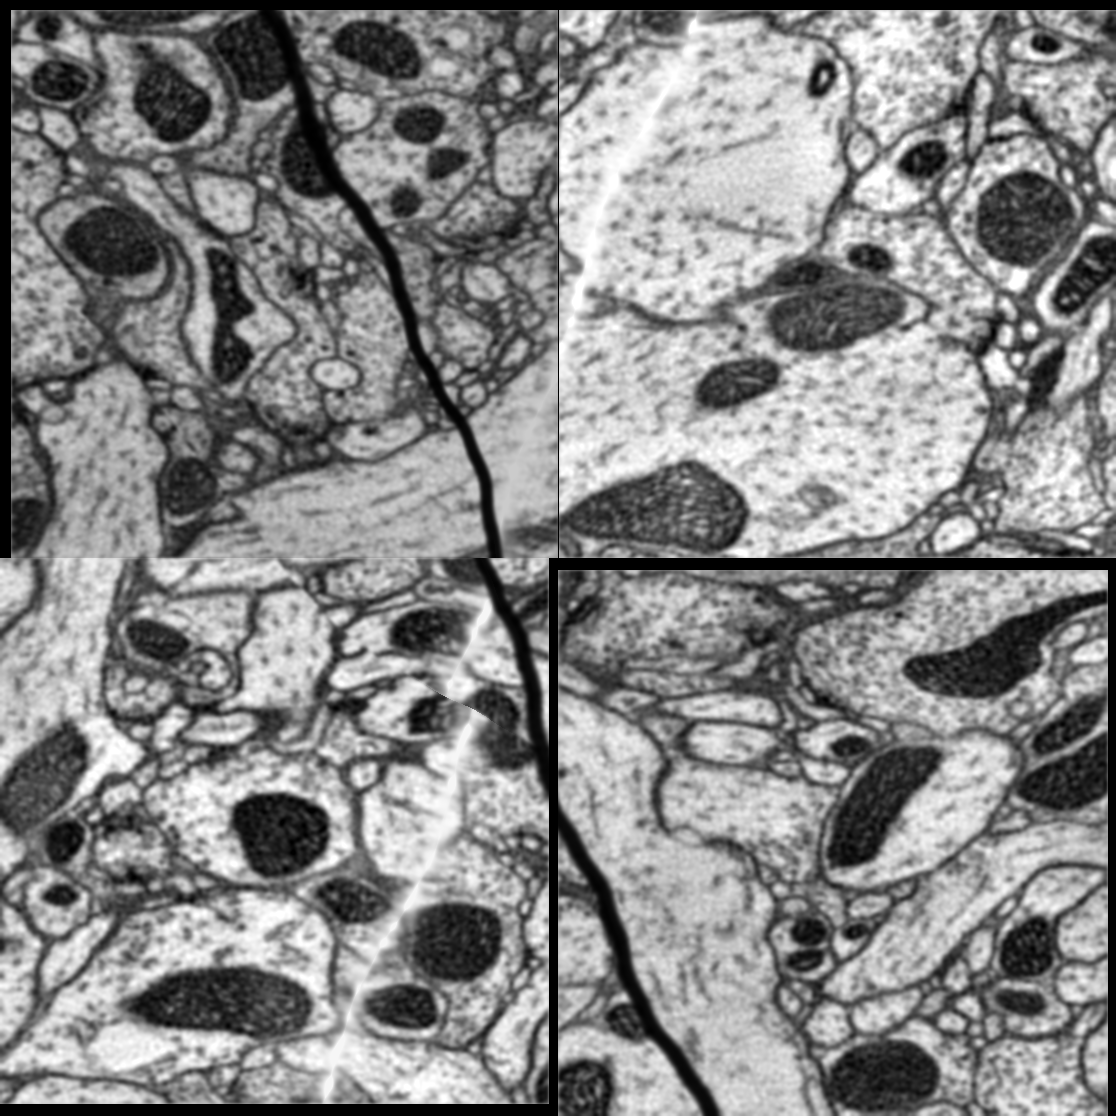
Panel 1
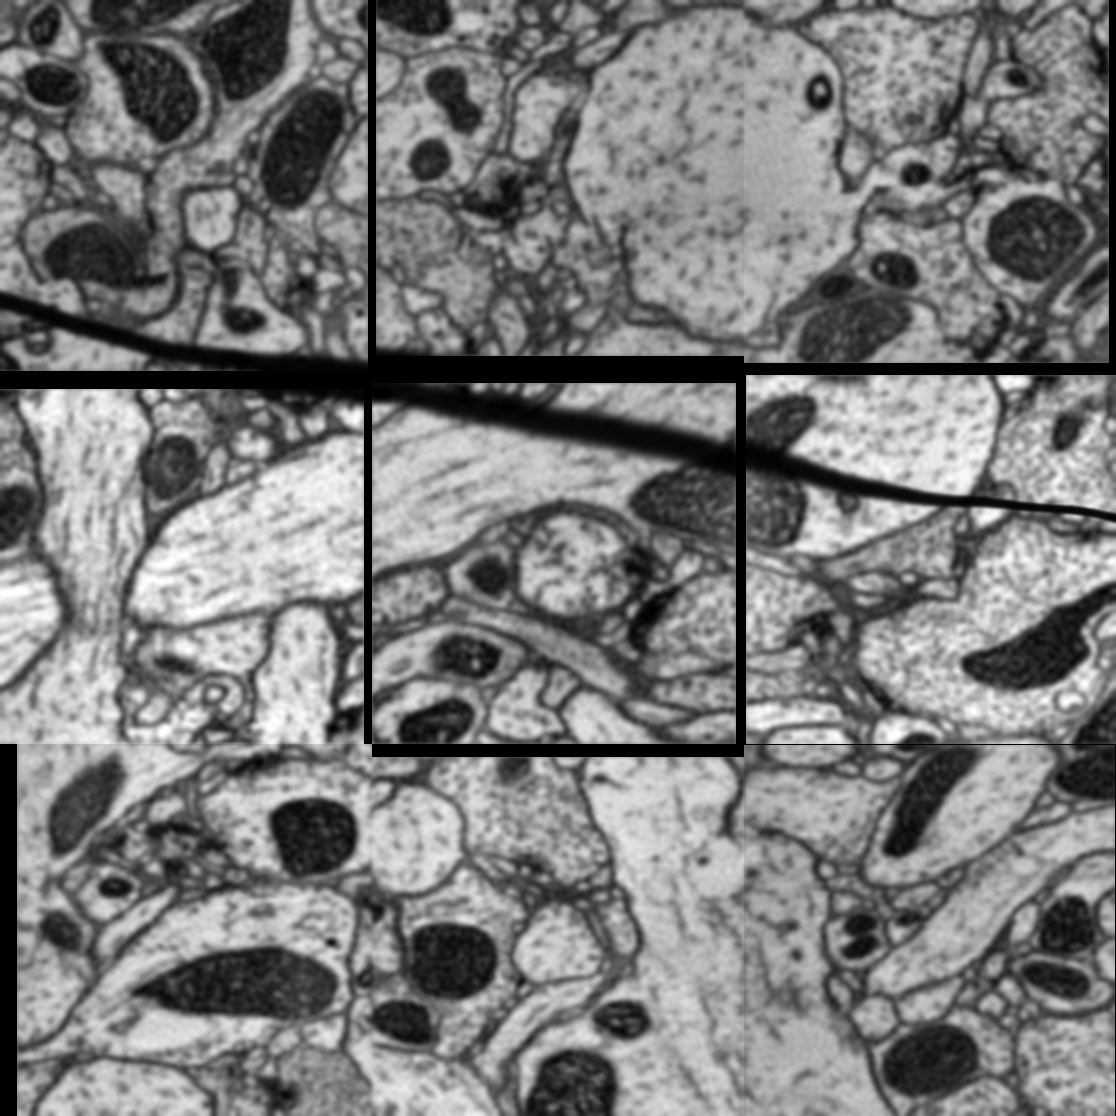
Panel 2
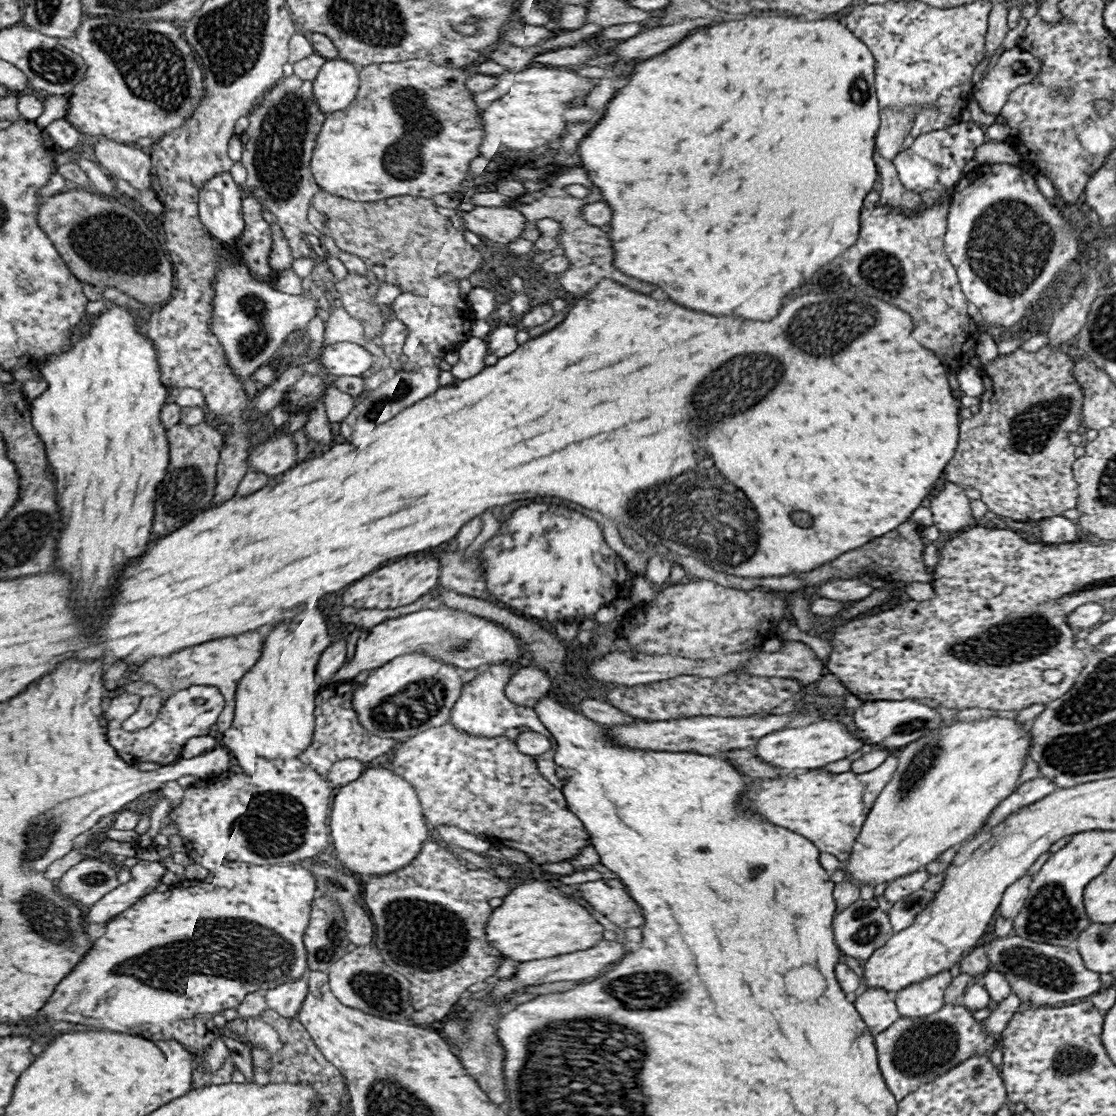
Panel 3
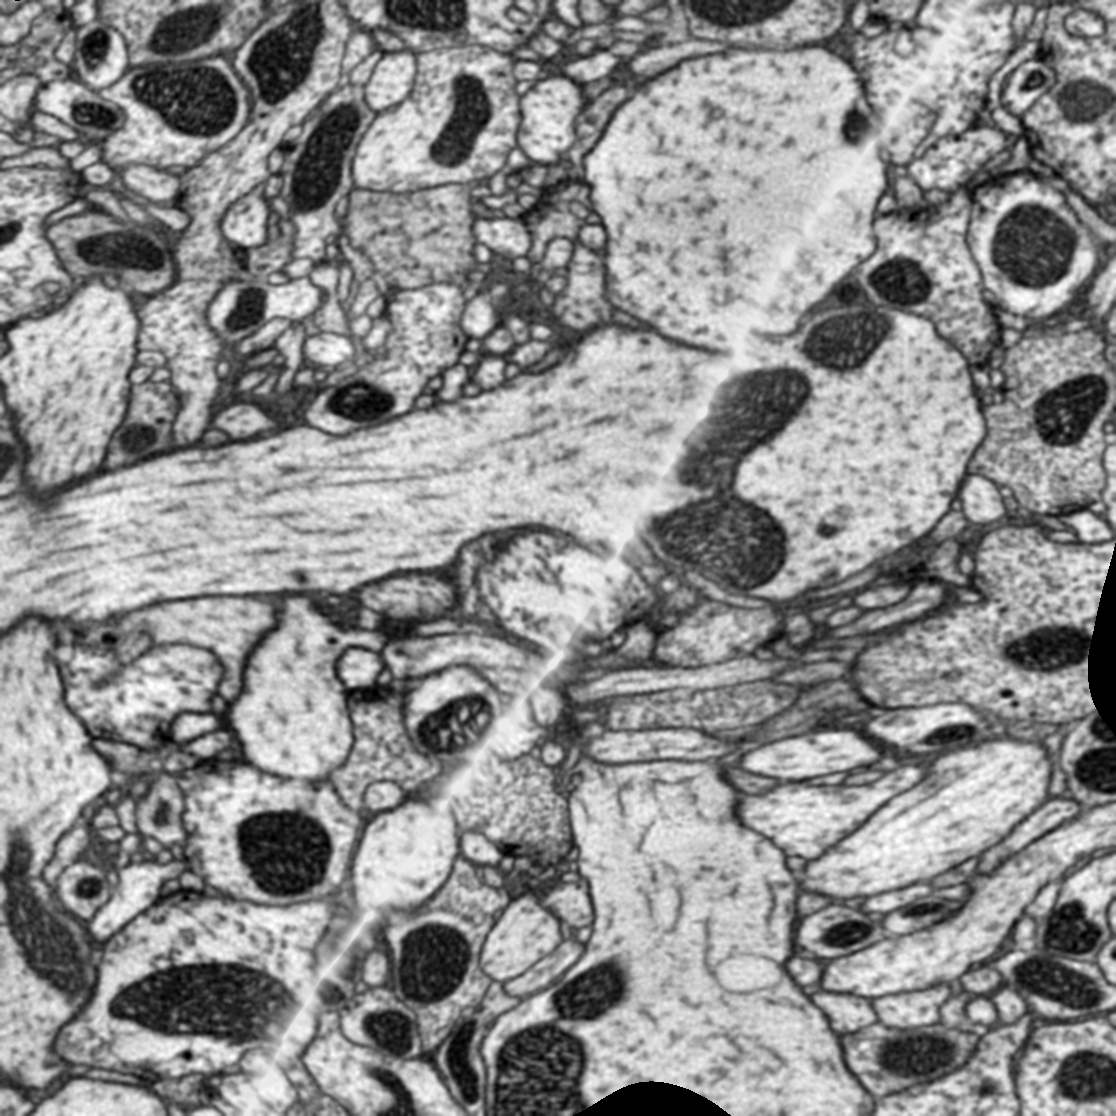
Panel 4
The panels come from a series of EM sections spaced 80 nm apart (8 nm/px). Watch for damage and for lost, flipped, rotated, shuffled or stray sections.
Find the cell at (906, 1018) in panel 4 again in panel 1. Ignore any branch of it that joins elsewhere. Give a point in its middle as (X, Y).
(881, 1015)

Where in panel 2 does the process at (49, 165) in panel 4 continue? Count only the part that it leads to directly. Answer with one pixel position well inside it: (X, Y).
(2, 119)

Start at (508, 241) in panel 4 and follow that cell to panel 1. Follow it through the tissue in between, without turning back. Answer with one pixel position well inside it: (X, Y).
(483, 282)

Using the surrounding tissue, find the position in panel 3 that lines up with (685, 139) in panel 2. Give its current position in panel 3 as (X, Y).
(731, 134)

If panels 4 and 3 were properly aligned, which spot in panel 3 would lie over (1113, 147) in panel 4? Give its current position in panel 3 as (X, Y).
(1088, 141)

